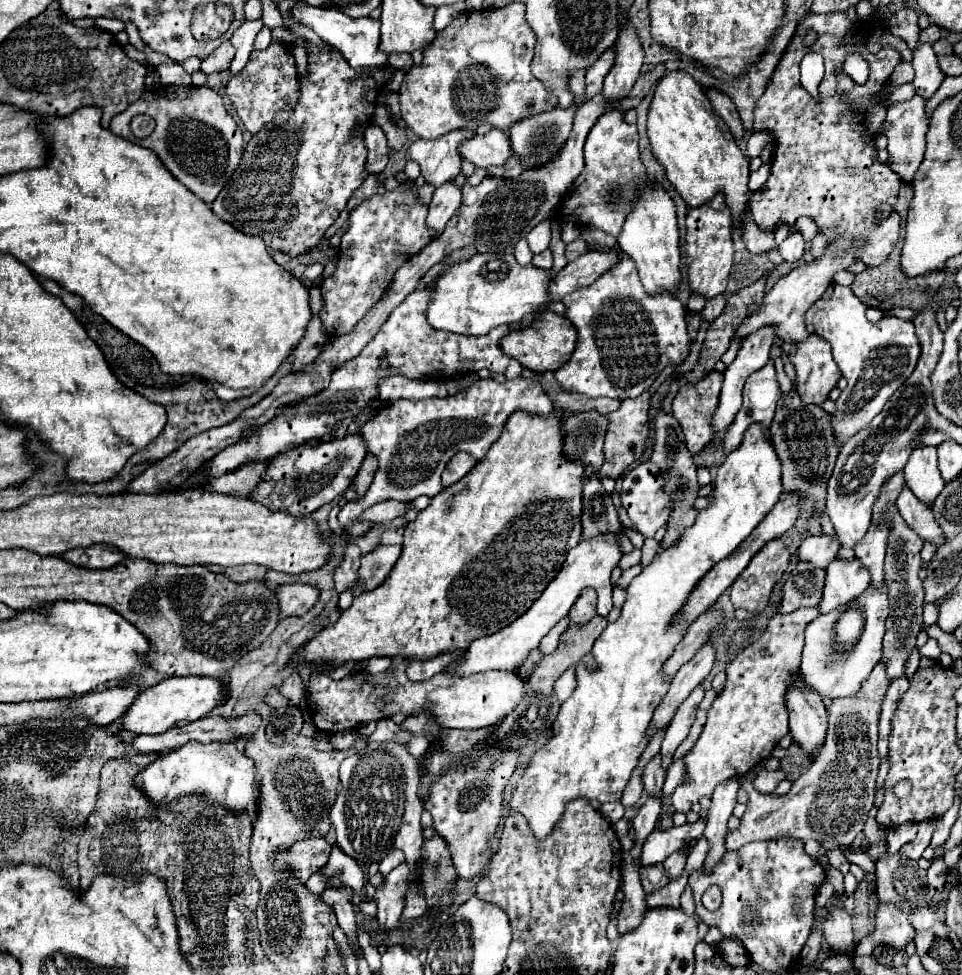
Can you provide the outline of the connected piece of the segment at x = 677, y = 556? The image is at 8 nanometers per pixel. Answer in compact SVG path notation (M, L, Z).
M750 426L744 442L738 450L728 454L724 464L718 468L718 474L712 484L714 492L706 510L700 510L696 522L682 532L682 536L668 548L660 550L654 560L630 582L626 588L626 602L622 606L622 614L616 622L608 624L600 638L594 642L588 658L582 658L576 666L576 688L574 694L560 706L558 718L552 724L554 736L546 746L542 746L530 760L524 776L516 784L512 792L510 806L512 810L524 814L536 838L548 836L560 820L566 802L576 798L598 800L604 802L620 802L622 790L626 788L638 760L648 744L648 728L652 724L652 716L656 706L666 696L672 678L664 676L662 666L672 656L676 644L688 630L688 624L676 624L676 614L682 612L686 600L698 582L712 570L714 564L728 558L748 534L762 522L762 518L772 510L782 494L780 482L780 460L772 450L770 438L766 430L760 426Z

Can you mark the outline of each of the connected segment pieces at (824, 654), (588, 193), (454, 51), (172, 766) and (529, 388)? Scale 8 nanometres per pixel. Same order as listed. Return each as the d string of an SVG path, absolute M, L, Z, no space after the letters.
M886 582L882 586L870 584L864 590L864 594L860 594L850 604L850 608L858 608L864 614L864 628L862 628L858 642L852 644L846 650L838 650L836 640L834 640L834 636L836 636L834 624L836 624L838 616L844 612L842 606L832 610L830 614L820 614L806 628L806 644L804 644L804 652L802 652L800 672L802 672L804 680L808 682L808 686L812 686L824 700L844 698L844 696L856 694L856 690L860 690L860 684L868 678L872 668L880 662L884 624L886 624L886 618L888 618L888 586L886 586Z
M610 110L608 114L600 116L600 120L594 124L594 130L588 134L584 146L584 172L568 188L558 206L558 214L562 220L600 228L604 232L610 232L612 236L620 234L620 226L624 224L628 210L632 210L636 194L634 182L638 178L646 178L646 168L638 158L636 124L626 124L622 116L624 112Z
M512 2L504 8L498 8L498 10L480 10L480 12L464 12L460 14L458 18L454 18L442 32L436 34L432 46L428 46L424 50L424 58L420 64L414 64L408 74L404 76L404 82L400 86L400 112L402 112L402 120L406 122L408 128L412 128L412 132L420 138L438 138L438 136L444 136L452 130L474 130L478 128L482 122L488 122L492 124L494 128L500 128L500 130L508 130L508 126L512 122L518 122L520 118L528 118L532 114L538 114L538 110L552 110L558 106L558 98L554 98L554 94L532 74L530 66L532 66L532 58L534 58L534 44L536 44L536 34L534 30L528 26L526 18L524 18L524 4L522 2Z
M188 742L182 748L162 754L156 762L148 764L136 778L134 784L148 796L156 806L166 806L184 794L204 794L208 802L218 802L232 812L246 812L250 804L258 804L260 790L254 786L256 768L252 760L236 750L232 742Z
M518 376L504 384L498 384L494 378L478 380L468 390L446 398L402 398L382 406L374 420L366 422L362 428L366 446L378 458L380 468L374 476L370 490L360 498L360 502L348 502L340 510L340 524L354 524L368 506L382 500L398 500L410 504L424 494L428 498L434 498L442 490L440 476L446 468L446 462L456 452L468 452L476 460L482 460L484 454L490 450L490 444L500 436L506 418L516 408L530 414L548 414L554 410L554 404L538 382Z

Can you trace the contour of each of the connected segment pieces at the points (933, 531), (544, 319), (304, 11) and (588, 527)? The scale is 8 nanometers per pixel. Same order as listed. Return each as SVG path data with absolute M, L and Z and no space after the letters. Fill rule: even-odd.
M904 486L904 490L900 492L900 498L896 500L896 508L900 512L900 516L904 518L904 522L908 526L912 526L912 530L916 530L916 534L920 534L920 538L924 542L932 542L936 546L940 546L940 542L944 542L944 536L940 534L940 526L936 524L932 510L928 506L924 506L908 486Z
M542 312L534 318L530 326L524 330L512 330L508 332L508 338L500 342L500 348L510 358L516 358L524 368L530 368L534 372L546 372L546 370L558 370L574 352L576 344L576 328L564 318L554 312Z
M298 2L292 10L294 20L298 20L302 26L312 28L326 44L338 48L350 66L382 66L388 60L388 54L378 50L380 44L380 20L374 20L370 16L364 18L350 18L338 8L314 8L304 2Z
M598 476L584 480L584 510L582 510L582 538L594 538L604 532L618 532L620 520L610 494L604 490Z

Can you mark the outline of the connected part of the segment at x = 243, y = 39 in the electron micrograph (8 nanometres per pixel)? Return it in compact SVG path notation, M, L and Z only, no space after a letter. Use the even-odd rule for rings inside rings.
M246 20L246 22L232 34L230 42L232 42L234 48L236 48L236 56L234 56L232 64L230 64L230 74L238 74L238 72L242 70L242 66L248 62L248 58L250 58L250 54L252 54L252 50L254 50L254 38L256 38L256 34L258 34L262 28L264 28L262 20L254 20L254 22L248 22L248 20Z

